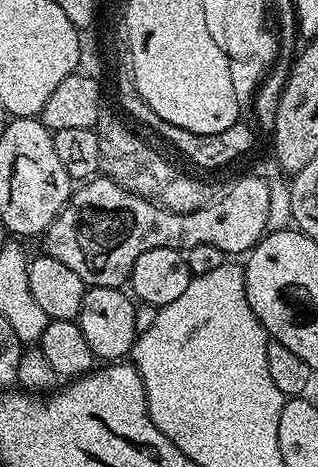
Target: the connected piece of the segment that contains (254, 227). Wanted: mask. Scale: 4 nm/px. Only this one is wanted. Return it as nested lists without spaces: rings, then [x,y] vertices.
[[[247,176],[239,180],[227,193],[207,207],[196,212],[171,212],[160,204],[133,194],[122,188],[114,180],[92,178],[80,183],[74,189],[69,202],[61,210],[61,214],[47,228],[41,237],[42,251],[46,255],[57,258],[57,262],[69,266],[69,270],[77,273],[83,283],[92,288],[123,288],[131,279],[133,262],[145,254],[145,250],[158,248],[177,248],[186,250],[193,246],[217,246],[224,254],[240,252],[246,254],[263,239],[269,222],[269,200],[271,185],[259,176]]]

